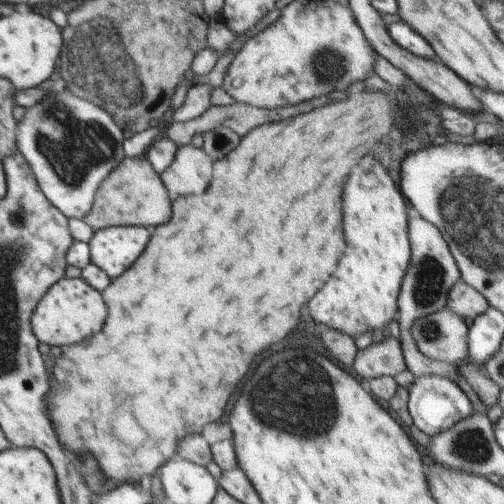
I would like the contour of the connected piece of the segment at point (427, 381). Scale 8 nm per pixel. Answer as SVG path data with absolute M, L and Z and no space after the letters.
M420 376L415 378L414 384L408 390L408 411L414 425L430 437L444 433L460 420L472 416L473 407L470 398L460 389L460 386L444 376Z

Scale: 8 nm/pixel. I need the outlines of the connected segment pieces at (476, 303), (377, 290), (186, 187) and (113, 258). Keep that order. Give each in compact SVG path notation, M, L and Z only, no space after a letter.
M460 280L449 294L447 307L462 319L471 318L484 314L489 308L486 298L468 284Z
M364 156L352 168L344 192L344 238L346 250L324 288L308 302L316 322L328 324L352 338L379 328L387 332L388 325L398 318L398 300L402 280L412 260L408 236L408 213L404 196L386 168L372 156Z
M180 146L172 164L159 176L170 196L200 194L212 180L212 162L203 148Z
M110 227L94 231L88 242L91 262L102 268L108 277L121 277L134 260L146 250L150 232L143 227Z

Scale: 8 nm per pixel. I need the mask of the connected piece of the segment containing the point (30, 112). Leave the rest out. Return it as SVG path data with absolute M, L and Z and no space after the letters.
M60 78L57 81L46 83L45 87L50 89L50 91L46 91L46 96L42 98L41 103L26 108L24 116L17 123L16 145L20 154L24 156L24 160L28 162L28 166L32 168L32 176L34 176L34 180L38 182L42 193L48 198L48 201L55 208L58 208L58 210L66 216L66 219L84 219L84 216L90 212L90 208L92 208L94 204L94 196L96 196L96 192L99 190L101 184L116 169L116 166L125 160L125 154L123 152L123 142L125 140L123 130L120 126L116 125L116 122L112 120L111 114L108 113L106 109L102 109L90 101L88 102L84 97L76 96L76 94L71 93L64 79Z

